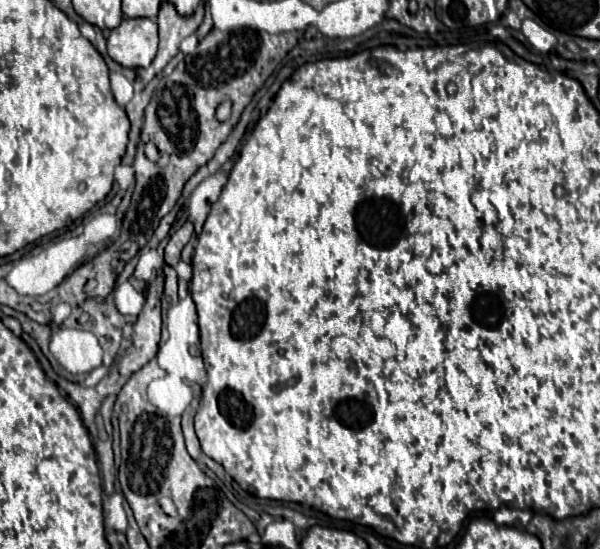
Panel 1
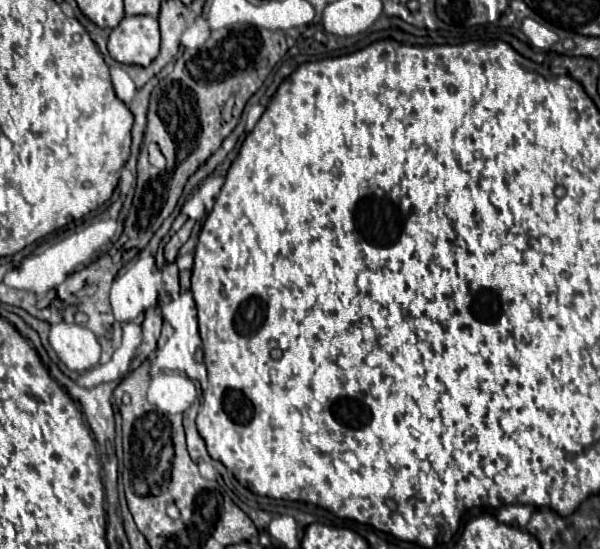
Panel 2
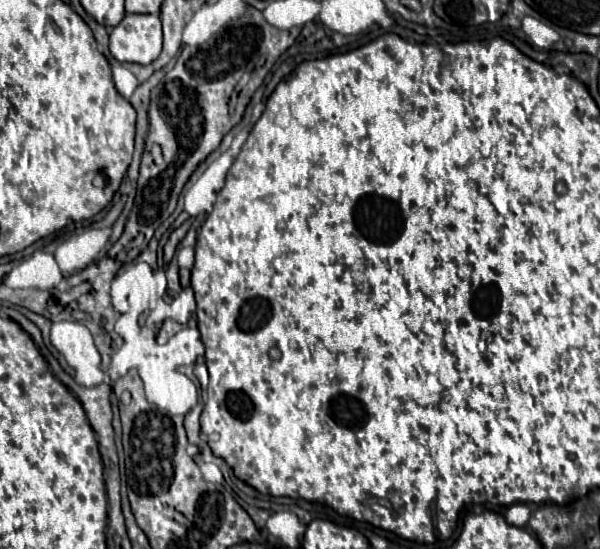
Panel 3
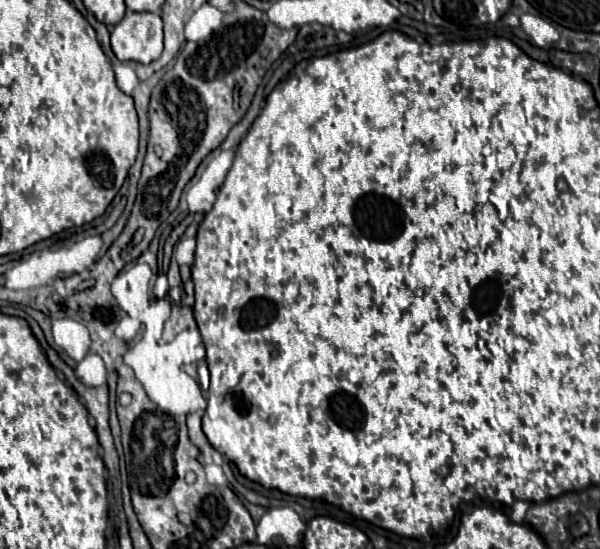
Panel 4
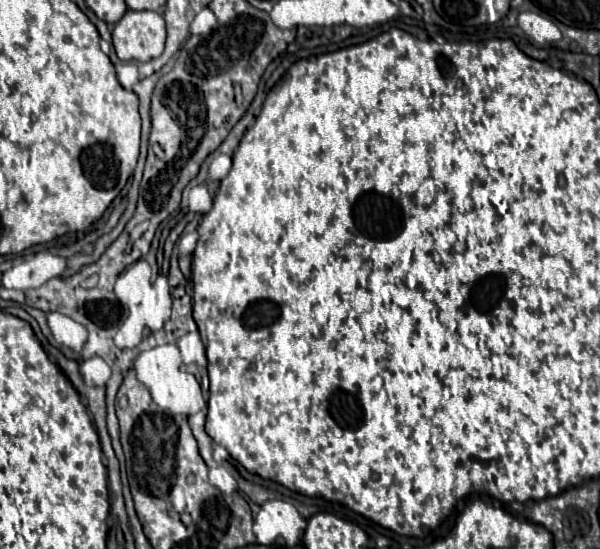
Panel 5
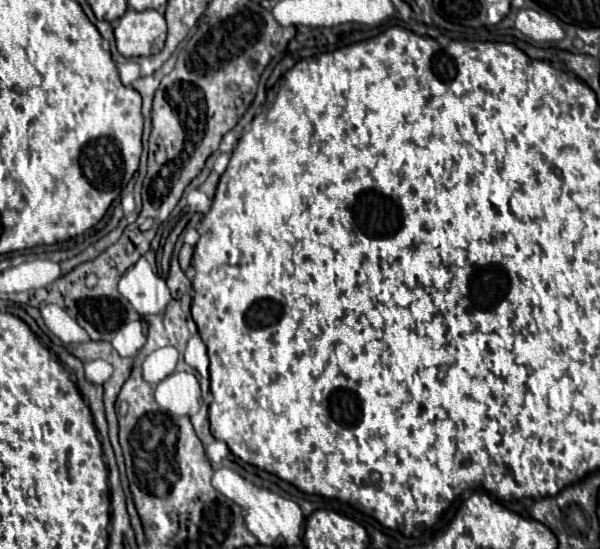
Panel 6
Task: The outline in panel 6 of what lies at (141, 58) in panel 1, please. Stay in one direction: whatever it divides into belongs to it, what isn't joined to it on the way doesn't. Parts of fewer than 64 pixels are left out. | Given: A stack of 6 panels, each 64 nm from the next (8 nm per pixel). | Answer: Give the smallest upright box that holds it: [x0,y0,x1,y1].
[114,8,166,58]

